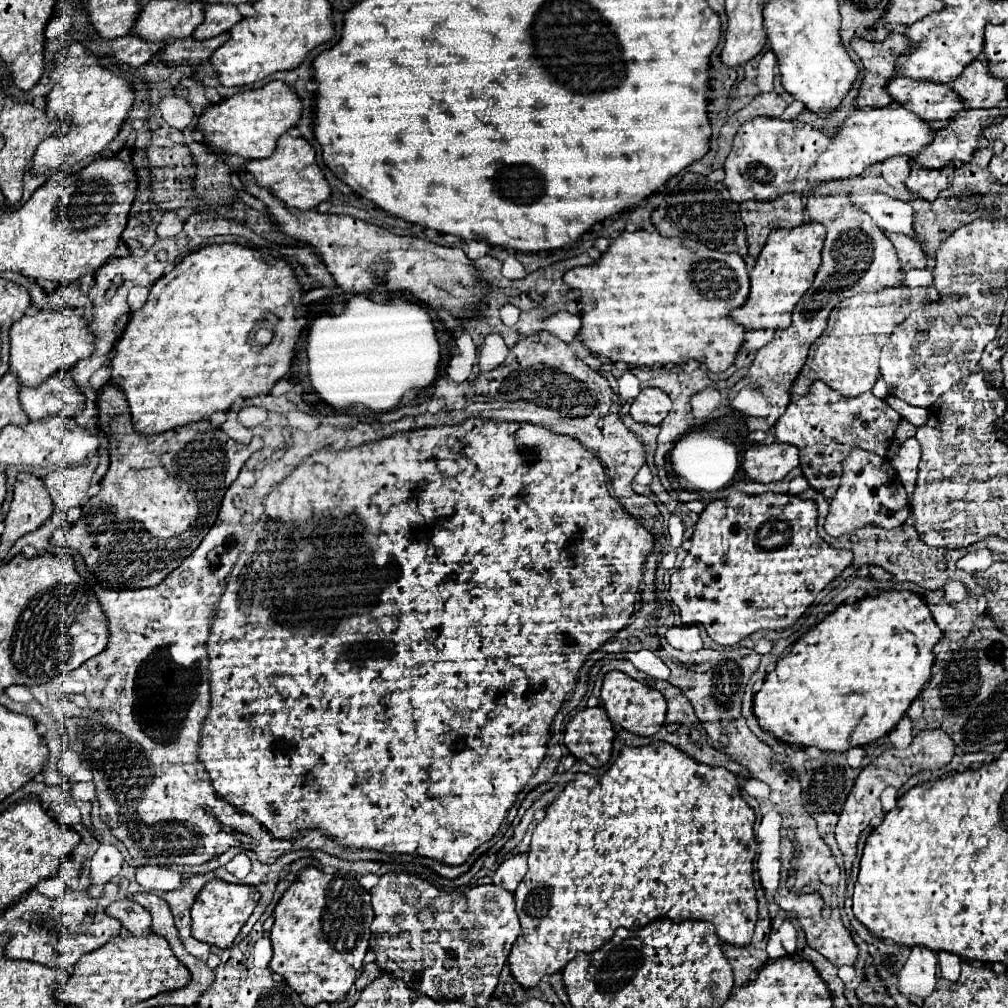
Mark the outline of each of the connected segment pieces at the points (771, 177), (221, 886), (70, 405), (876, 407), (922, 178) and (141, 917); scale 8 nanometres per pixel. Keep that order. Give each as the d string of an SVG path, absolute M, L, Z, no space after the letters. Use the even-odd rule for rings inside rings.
M891 106L891 108L859 108L849 118L847 124L839 128L835 136L825 136L823 132L811 128L809 124L801 120L783 122L775 118L755 118L745 124L741 124L735 140L733 150L725 162L725 184L731 192L731 198L735 202L747 202L747 200L775 200L781 194L797 192L807 194L813 186L821 182L831 180L845 180L859 176L867 166L883 162L889 156L905 154L909 158L915 158L925 146L929 146L933 140L933 130L927 120L919 118L913 112L907 112L903 106Z
M219 878L209 880L191 908L191 936L209 946L229 948L233 944L233 940L237 938L241 926L251 916L257 902L259 902L259 892L255 890L255 886L229 884Z
M63 372L49 376L41 386L21 388L19 398L29 420L57 416L63 410L65 416L75 417L85 408L85 394Z
M815 382L807 396L793 400L785 414L775 424L775 436L779 442L795 444L803 454L811 454L813 466L801 466L803 470L813 468L813 478L807 478L809 486L817 492L821 492L827 500L835 496L835 490L839 488L843 466L841 462L853 448L863 448L867 452L885 456L891 442L897 424L901 422L901 416L885 402L879 400L873 392L865 392L857 398L847 398L839 394L837 390L831 390L823 382ZM827 460L829 474L823 474L823 464Z
M913 166L905 184L911 192L921 196L923 200L933 202L941 190L953 184L953 168L947 166L941 170L927 170L921 166Z
M123 898L123 900L117 900L117 902L111 902L105 910L111 918L119 920L123 928L127 928L133 936L145 936L149 934L149 926L151 926L151 916L149 912L135 904L135 900L129 900L129 898Z

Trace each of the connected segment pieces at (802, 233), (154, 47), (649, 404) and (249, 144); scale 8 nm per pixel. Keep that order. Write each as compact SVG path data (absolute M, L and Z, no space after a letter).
M803 222L791 230L771 230L765 248L761 250L755 268L751 270L751 294L745 306L731 312L731 320L743 324L747 330L783 330L791 324L791 312L801 296L811 288L821 266L821 250L825 240L825 226L819 222Z
M129 34L123 38L115 38L111 42L111 48L117 60L137 68L147 64L163 48L163 42L149 42L137 34Z
M643 388L641 394L633 400L629 414L637 422L659 426L663 418L669 414L669 410L671 410L671 400L663 390Z
M275 80L263 88L239 92L221 104L209 106L197 124L197 130L205 136L207 148L223 156L243 156L247 160L269 158L277 146L277 140L291 128L297 126L303 114L301 98L285 82Z

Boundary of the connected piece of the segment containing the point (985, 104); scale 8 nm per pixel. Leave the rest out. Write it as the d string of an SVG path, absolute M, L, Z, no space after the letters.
M987 58L971 62L963 70L963 76L953 82L953 90L967 108L995 108L1007 100L1007 82L991 76Z

